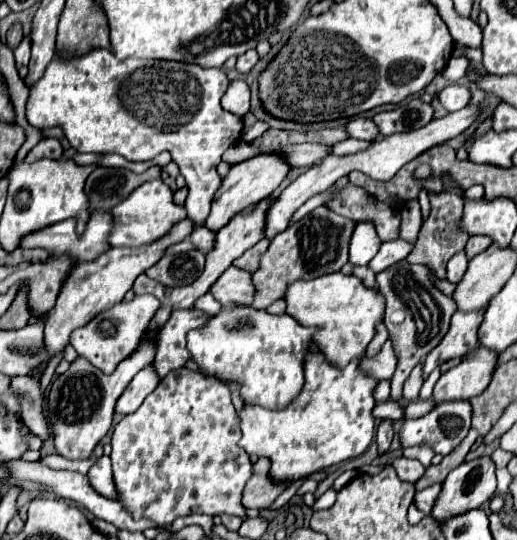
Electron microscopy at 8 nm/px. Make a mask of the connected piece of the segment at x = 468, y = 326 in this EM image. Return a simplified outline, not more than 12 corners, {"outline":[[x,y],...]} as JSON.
{"outline":[[454,313],[450,331],[424,359],[424,377],[476,349],[480,313]]}

